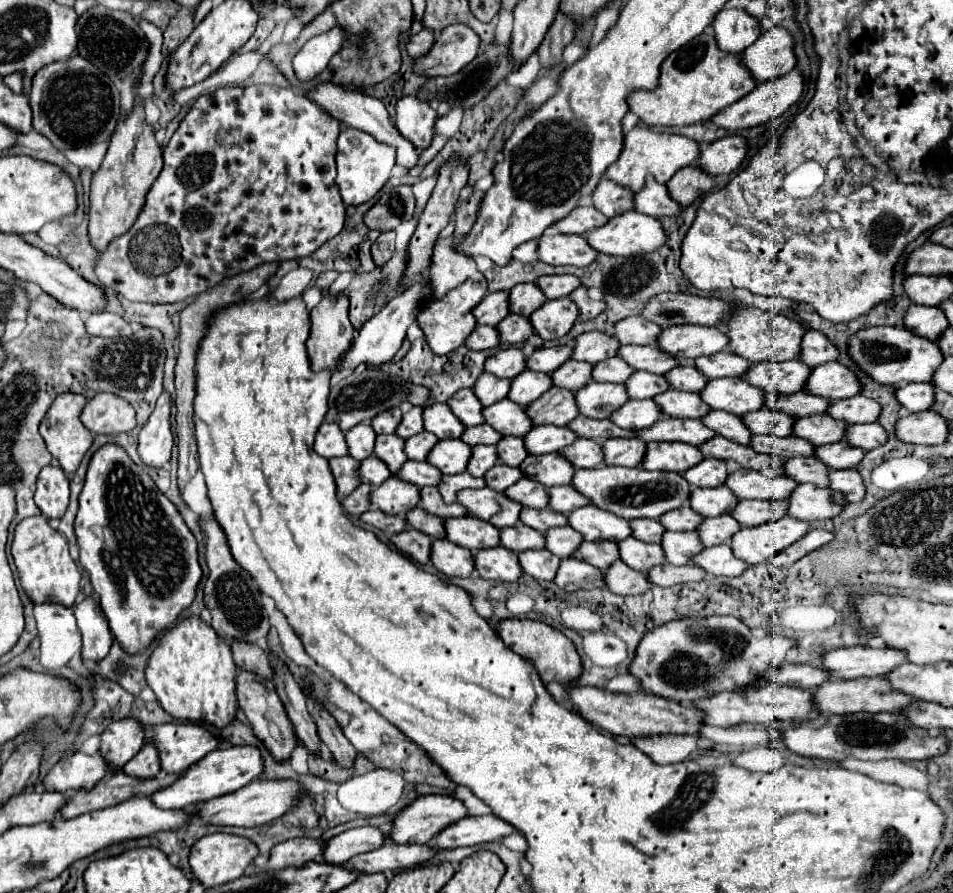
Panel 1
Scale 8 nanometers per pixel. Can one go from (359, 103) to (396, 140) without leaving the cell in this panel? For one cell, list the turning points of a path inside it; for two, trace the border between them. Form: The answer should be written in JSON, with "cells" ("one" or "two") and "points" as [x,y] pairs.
{"cells":"one","points":[[362,114]]}

